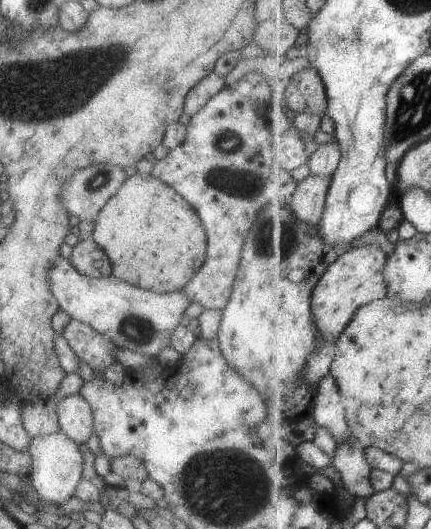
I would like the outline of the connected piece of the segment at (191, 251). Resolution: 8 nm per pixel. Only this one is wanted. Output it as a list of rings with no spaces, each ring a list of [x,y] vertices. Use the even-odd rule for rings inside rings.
[[[139,173],[122,182],[93,223],[90,240],[72,246],[69,262],[82,276],[115,277],[121,282],[156,293],[181,290],[205,260],[206,234],[198,214],[172,188]]]

